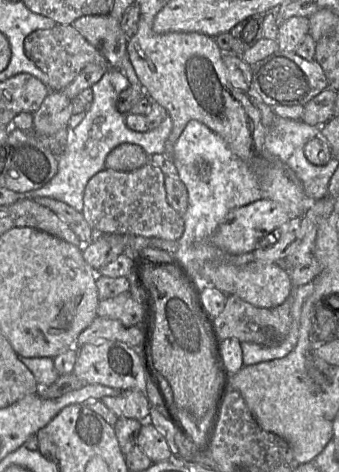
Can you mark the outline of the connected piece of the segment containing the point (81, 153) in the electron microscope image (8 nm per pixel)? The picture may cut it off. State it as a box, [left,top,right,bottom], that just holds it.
[21,85,172,212]

